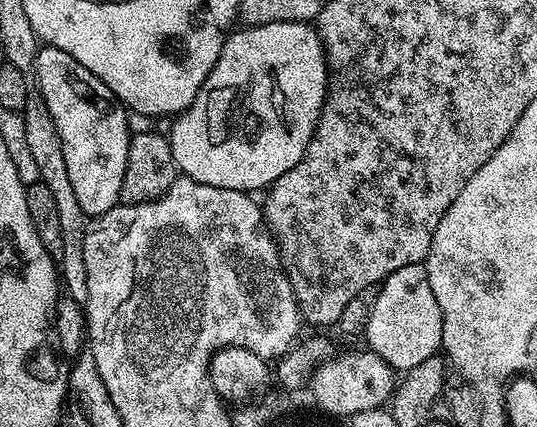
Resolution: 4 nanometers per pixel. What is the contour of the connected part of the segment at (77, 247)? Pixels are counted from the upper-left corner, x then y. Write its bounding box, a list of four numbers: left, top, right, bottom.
[20,88,88,303]

